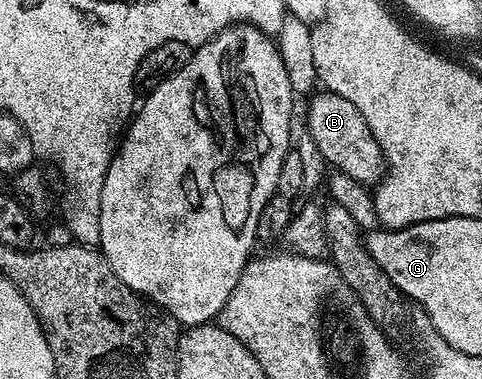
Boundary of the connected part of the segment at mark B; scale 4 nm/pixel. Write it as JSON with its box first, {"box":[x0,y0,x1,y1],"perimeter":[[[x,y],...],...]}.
{"box":[304,89,384,184],"perimeter":[[[323,89],[322,94],[314,92],[309,95],[310,103],[306,106],[304,125],[310,130],[312,140],[323,154],[323,160],[337,173],[352,176],[352,180],[363,184],[377,184],[384,177],[384,159],[380,144],[376,144],[376,136],[364,124],[364,116],[360,116],[355,108],[344,96],[334,94]]]}

